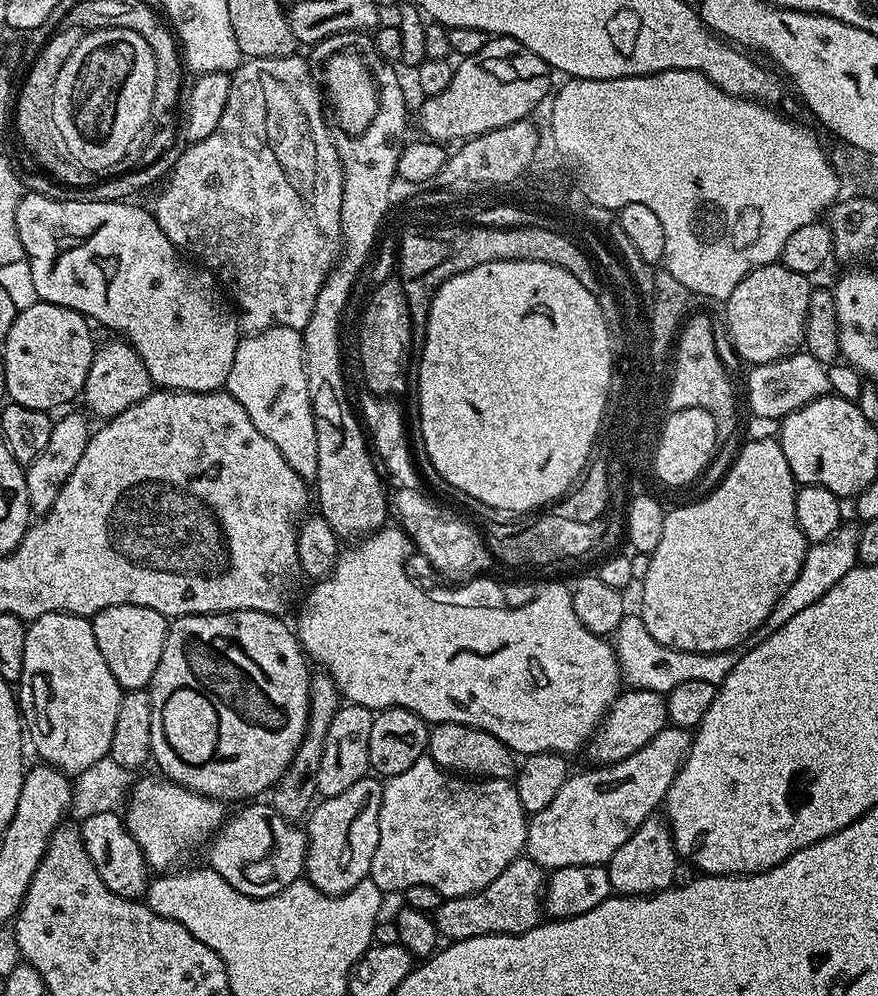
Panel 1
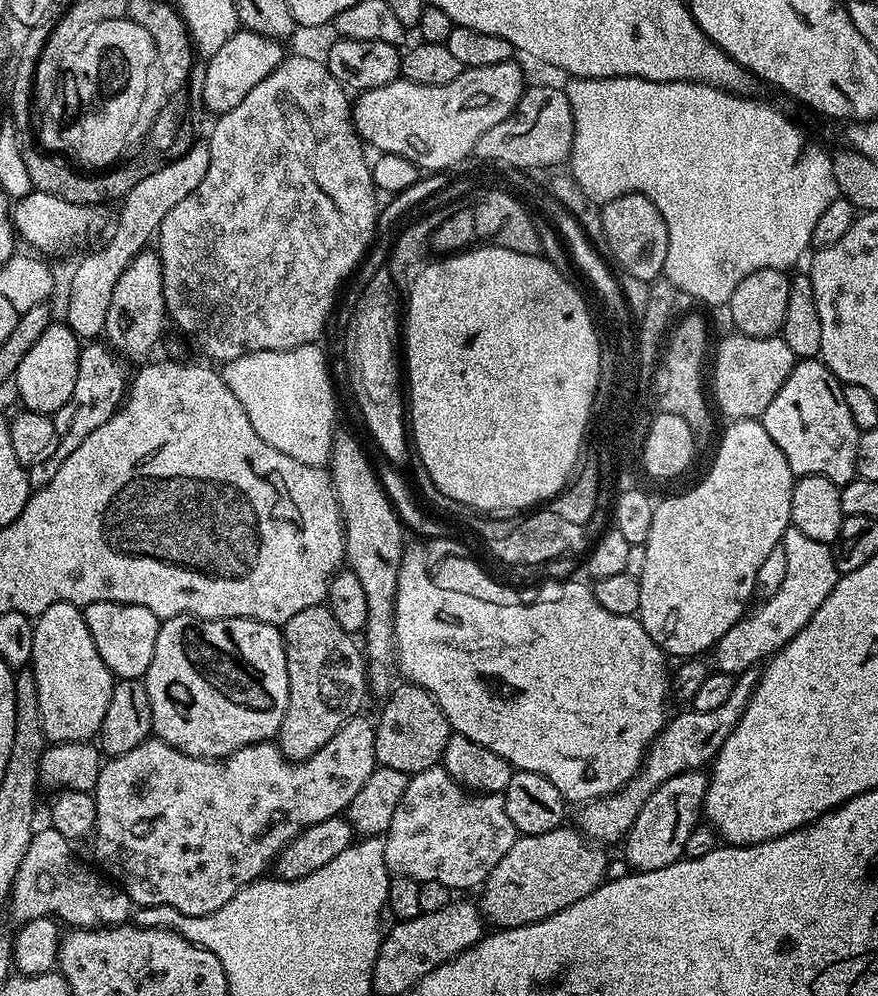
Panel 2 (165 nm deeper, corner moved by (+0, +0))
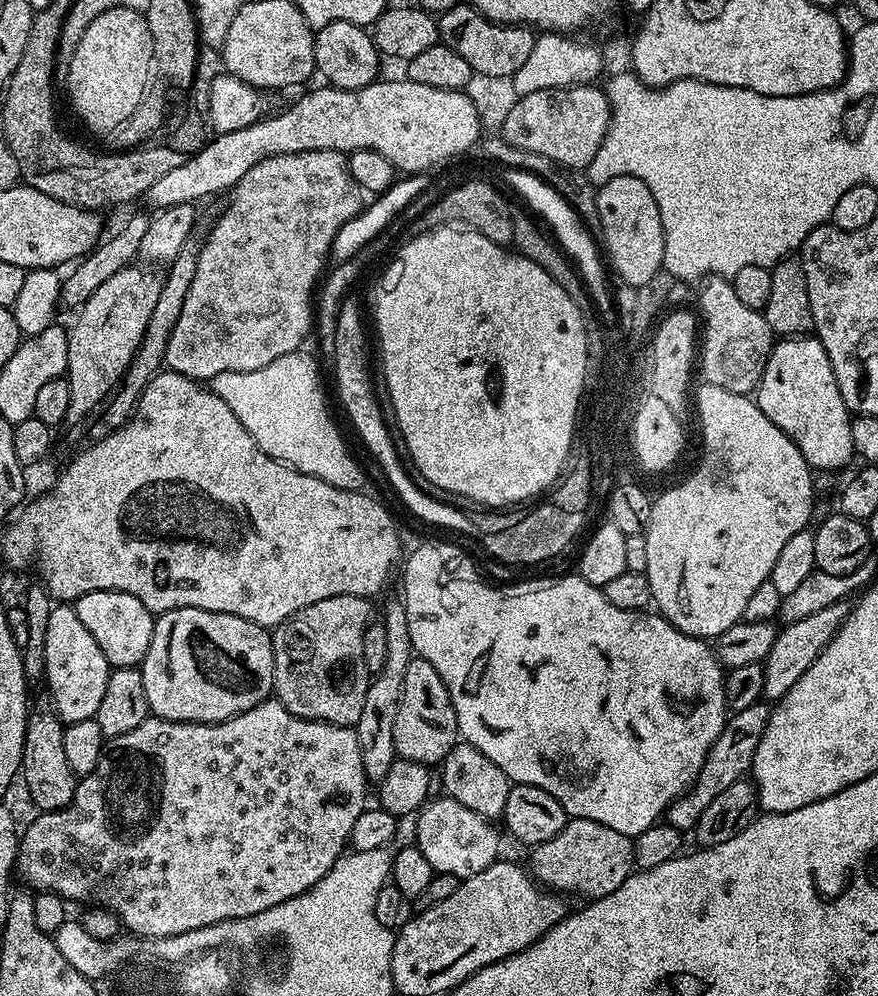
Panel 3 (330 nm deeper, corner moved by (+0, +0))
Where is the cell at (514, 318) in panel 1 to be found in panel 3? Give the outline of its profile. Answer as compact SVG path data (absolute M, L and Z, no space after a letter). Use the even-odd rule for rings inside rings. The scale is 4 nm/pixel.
M447 226L447 227L438 227L438 228L435 228L435 229L433 229L433 230L432 230L432 231L425 231L425 230L424 230L424 231L421 231L421 232L420 232L420 234L421 234L421 236L416 236L416 237L414 237L414 238L413 238L413 240L412 240L412 241L410 241L410 242L409 242L409 244L404 244L404 245L402 245L402 246L401 246L401 248L400 248L400 253L398 253L398 254L397 254L397 256L396 256L396 257L394 257L394 258L393 258L393 260L392 260L392 261L390 261L390 262L389 262L389 264L388 264L388 269L386 269L386 270L385 270L385 272L384 272L384 273L382 273L382 274L381 274L381 276L380 276L380 281L378 281L378 282L377 282L377 284L376 284L376 289L374 289L374 290L373 290L373 292L372 292L372 316L371 316L371 312L370 312L370 320L371 320L371 318L372 318L372 320L373 320L373 322L374 322L374 323L376 323L376 336L375 336L375 332L374 332L374 340L375 340L375 343L376 343L376 340L377 340L377 342L378 342L378 343L380 343L380 364L381 364L381 366L382 366L382 367L384 367L384 384L385 384L385 386L386 386L386 387L388 387L388 400L389 400L389 402L390 402L390 403L392 403L392 412L393 412L393 414L394 414L394 415L396 415L396 424L397 424L397 426L398 426L398 427L400 427L400 434L399 434L399 430L398 430L398 436L399 436L399 439L400 439L400 440L401 440L401 438L402 438L402 439L404 439L404 445L403 445L403 447L404 447L404 448L405 448L405 449L406 449L406 451L407 451L407 452L409 452L409 454L410 454L410 455L411 455L411 456L416 456L416 464L420 464L420 468L424 468L424 472L428 472L428 476L432 476L432 480L436 480L436 484L444 484L444 488L456 488L456 492L468 492L468 493L470 493L470 494L471 494L471 495L478 495L478 498L487 498L487 499L488 499L488 500L492 500L492 501L494 501L494 502L499 502L499 501L500 501L500 500L508 500L508 499L516 499L516 496L528 496L528 492L536 492L536 488L544 488L544 484L548 484L548 480L552 480L552 476L556 476L556 468L560 468L560 456L564 456L564 448L568 448L568 428L572 428L572 408L576 408L576 392L580 392L580 376L584 376L584 352L583 352L583 351L582 351L582 336L583 336L583 335L585 335L585 334L586 334L586 330L585 330L585 329L584 329L584 323L585 323L585 321L586 321L586 316L585 316L585 313L582 313L582 312L580 312L580 310L579 310L579 308L578 308L578 306L577 306L577 305L576 305L576 304L575 304L575 303L574 303L574 302L573 302L573 301L572 301L572 300L571 300L571 298L570 298L570 294L566 294L566 290L564 290L564 289L563 289L563 287L562 287L562 286L560 286L560 285L559 285L559 284L558 284L558 282L556 282L556 281L555 281L555 280L554 280L554 278L552 278L552 277L551 277L551 276L550 276L550 274L548 274L548 273L547 273L547 272L546 272L546 270L544 270L544 269L543 269L543 268L542 268L542 266L538 266L538 264L537 264L537 262L532 262L532 261L531 261L531 260L530 260L530 258L526 258L526 257L524 257L524 256L521 256L521 255L520 255L520 253L518 253L518 251L516 251L516 250L509 250L509 251L510 251L510 252L507 252L507 250L506 250L506 249L504 249L504 248L502 248L502 247L504 247L504 246L501 246L501 245L500 245L500 244L499 244L499 243L496 243L496 242L494 242L494 241L490 241L490 239L489 239L489 238L486 238L486 237L484 237L484 236L483 236L483 235L482 235L482 234L480 234L480 233L472 233L472 232L467 232L467 231L465 231L465 229L464 229L464 228L463 228L463 227L460 227L460 226Z

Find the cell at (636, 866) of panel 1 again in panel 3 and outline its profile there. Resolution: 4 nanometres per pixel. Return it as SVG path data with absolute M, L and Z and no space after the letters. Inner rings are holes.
M761 702L727 717L722 734L718 734L706 754L706 762L702 762L702 770L698 770L698 778L684 795L679 796L668 807L667 823L681 830L692 830L706 806L709 806L722 790L726 790L738 780L745 779L751 773L754 750L758 750L758 742L762 740L762 734L768 725L769 711L769 705Z

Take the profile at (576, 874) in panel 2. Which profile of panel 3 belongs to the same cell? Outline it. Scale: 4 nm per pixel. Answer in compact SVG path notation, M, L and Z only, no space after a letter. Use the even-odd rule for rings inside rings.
M572 818L569 819L567 824L562 826L562 830L558 830L558 834L554 834L554 838L550 838L550 842L542 842L531 849L532 868L530 867L530 875L537 884L543 886L545 889L551 890L553 893L569 894L568 892L573 892L576 896L588 896L587 899L589 901L600 900L606 894L614 894L614 890L618 890L618 886L622 886L622 882L626 882L626 878L632 875L636 863L633 845L633 837L627 836L626 834L618 834L618 830L610 830L610 826L602 826L602 822L590 822L589 820Z

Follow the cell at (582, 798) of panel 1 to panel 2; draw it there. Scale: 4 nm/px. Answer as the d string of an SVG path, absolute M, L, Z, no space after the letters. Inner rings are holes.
M755 671L740 673L736 677L734 694L730 694L730 699L715 710L685 710L677 716L675 713L648 745L648 753L644 756L644 763L636 776L630 778L630 782L626 782L626 786L622 786L620 791L612 792L600 800L589 800L579 809L579 831L601 846L616 843L619 845L634 826L634 818L638 818L642 806L646 806L646 798L650 798L650 794L654 794L654 790L658 790L658 786L662 786L666 778L674 778L674 774L683 772L695 772L711 765L722 750L726 738L730 738L734 726L738 726L738 718L742 718L750 702L757 679Z

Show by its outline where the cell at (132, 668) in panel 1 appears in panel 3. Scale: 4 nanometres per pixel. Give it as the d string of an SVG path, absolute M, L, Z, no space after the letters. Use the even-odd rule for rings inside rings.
M98 590L94 594L82 594L82 598L78 598L74 602L74 607L78 619L82 621L82 626L86 626L86 630L90 630L94 642L98 642L102 654L106 654L106 662L109 666L112 668L135 668L144 663L146 650L150 650L154 616L153 613L146 610L146 606L142 606L142 602L138 602L138 598L134 598L134 594L122 594L114 590Z

